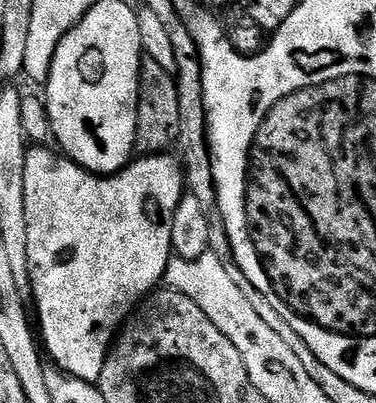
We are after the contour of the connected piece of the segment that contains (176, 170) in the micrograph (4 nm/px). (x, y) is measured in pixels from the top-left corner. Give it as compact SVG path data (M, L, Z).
M49 147L30 148L27 155L27 172L23 175L23 195L27 203L27 263L29 264L29 283L31 301L37 304L35 309L35 325L39 330L39 341L47 354L48 360L62 373L78 377L90 383L100 382L103 363L115 340L115 334L124 326L131 311L136 310L162 284L171 258L174 256L172 247L172 219L176 208L186 192L185 175L182 162L173 155L141 155L129 162L117 173L98 175L82 169L74 161Z

